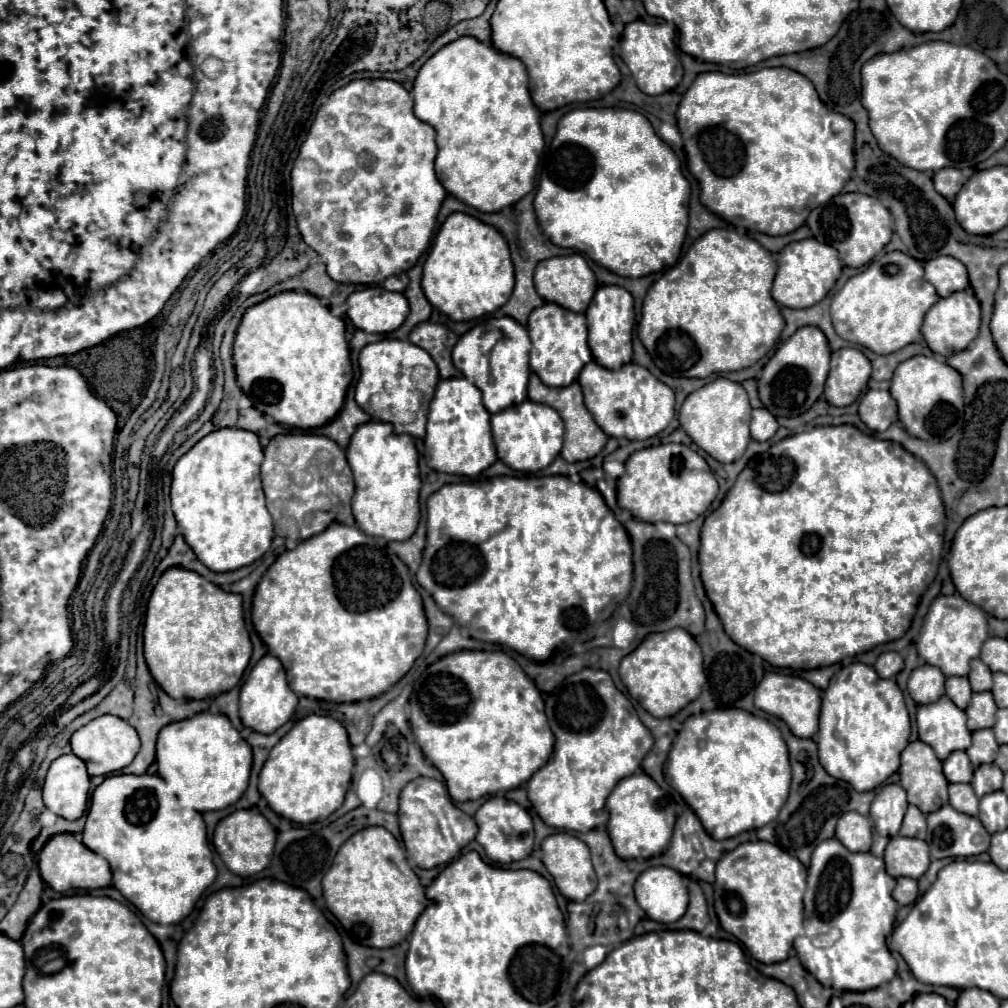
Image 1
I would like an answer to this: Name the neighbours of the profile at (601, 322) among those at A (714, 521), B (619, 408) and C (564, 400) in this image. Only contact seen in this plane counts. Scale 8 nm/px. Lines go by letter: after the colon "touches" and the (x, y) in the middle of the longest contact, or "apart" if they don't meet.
A: apart
B: touches (607, 367)
C: apart

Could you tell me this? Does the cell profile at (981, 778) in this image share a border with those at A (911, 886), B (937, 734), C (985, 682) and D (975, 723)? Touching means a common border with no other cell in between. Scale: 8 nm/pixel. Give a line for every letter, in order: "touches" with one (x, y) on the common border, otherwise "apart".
A: apart
B: apart
C: apart
D: apart

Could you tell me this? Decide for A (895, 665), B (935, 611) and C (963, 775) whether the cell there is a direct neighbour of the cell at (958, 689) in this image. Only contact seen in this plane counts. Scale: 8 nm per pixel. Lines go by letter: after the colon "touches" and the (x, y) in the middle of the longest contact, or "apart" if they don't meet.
A: apart
B: touches (957, 675)
C: apart

